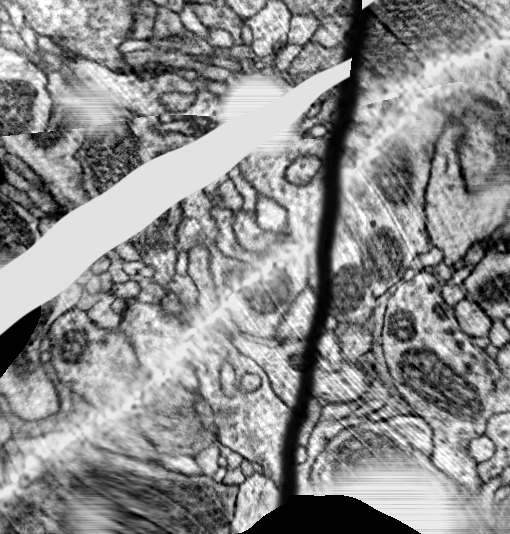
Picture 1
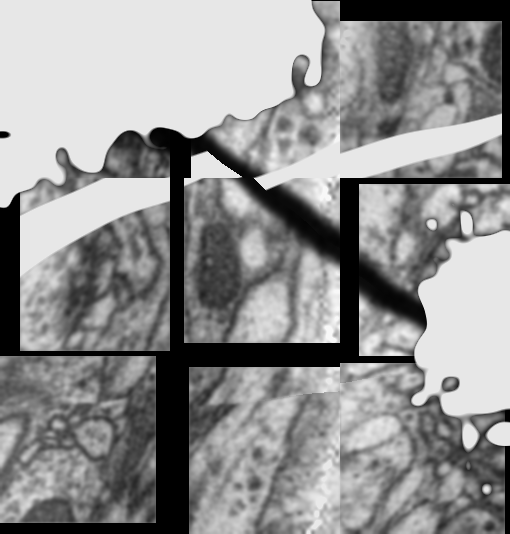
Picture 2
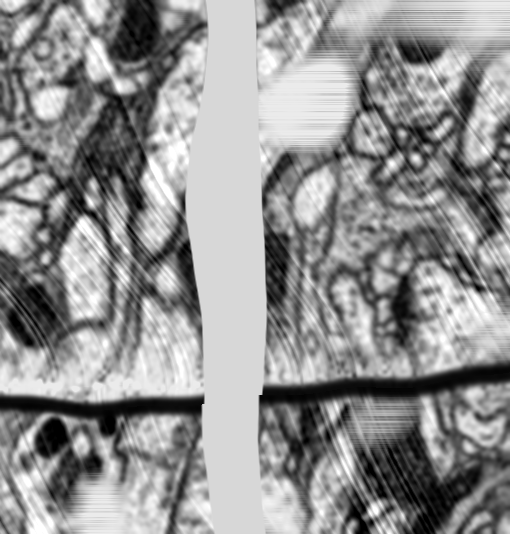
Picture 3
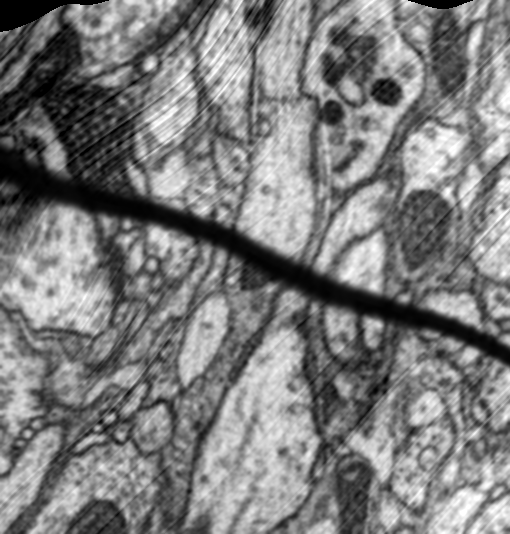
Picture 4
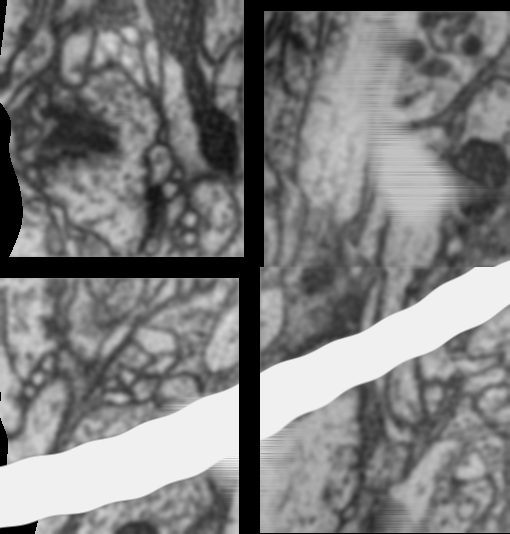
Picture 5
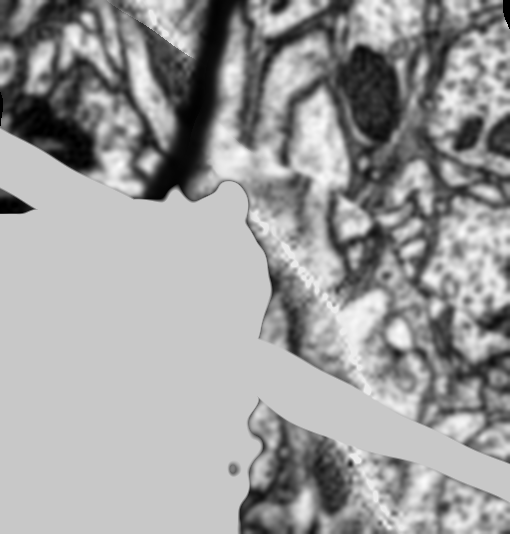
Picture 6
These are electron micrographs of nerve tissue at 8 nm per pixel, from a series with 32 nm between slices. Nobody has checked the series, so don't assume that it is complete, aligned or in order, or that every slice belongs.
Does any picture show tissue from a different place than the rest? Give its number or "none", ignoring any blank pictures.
1

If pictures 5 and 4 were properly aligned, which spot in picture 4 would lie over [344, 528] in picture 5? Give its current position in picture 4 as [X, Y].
[315, 491]

